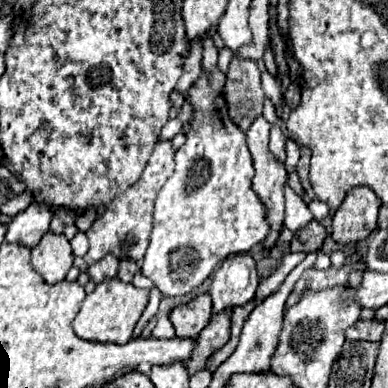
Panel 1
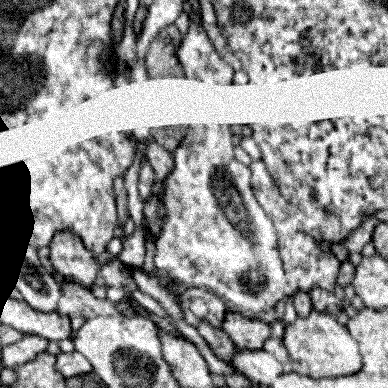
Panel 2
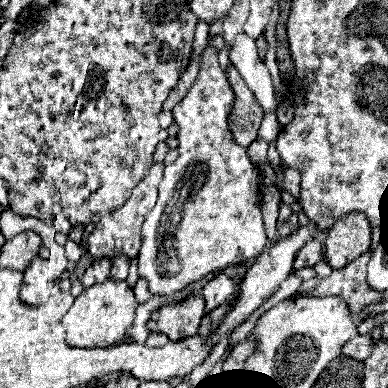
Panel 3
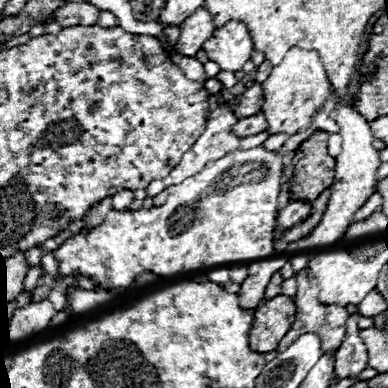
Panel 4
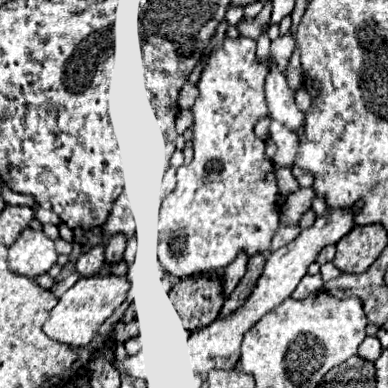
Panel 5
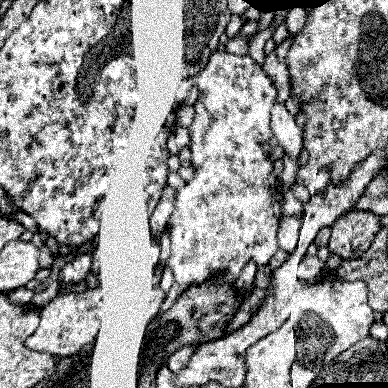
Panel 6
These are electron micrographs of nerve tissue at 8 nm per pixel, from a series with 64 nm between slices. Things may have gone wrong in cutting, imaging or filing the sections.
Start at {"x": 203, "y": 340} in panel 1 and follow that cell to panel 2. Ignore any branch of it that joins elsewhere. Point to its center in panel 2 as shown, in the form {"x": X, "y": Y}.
{"x": 221, "y": 345}

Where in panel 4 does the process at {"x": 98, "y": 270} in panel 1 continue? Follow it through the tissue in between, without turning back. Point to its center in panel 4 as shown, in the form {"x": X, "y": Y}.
{"x": 251, "y": 102}

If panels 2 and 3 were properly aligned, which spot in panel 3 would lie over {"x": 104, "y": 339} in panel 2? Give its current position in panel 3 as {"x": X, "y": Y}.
{"x": 322, "y": 326}

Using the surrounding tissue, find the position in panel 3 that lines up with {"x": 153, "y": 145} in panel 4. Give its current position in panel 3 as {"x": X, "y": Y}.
{"x": 118, "y": 162}

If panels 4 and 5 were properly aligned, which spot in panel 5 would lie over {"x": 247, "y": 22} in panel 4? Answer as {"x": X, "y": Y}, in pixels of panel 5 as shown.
{"x": 13, "y": 279}

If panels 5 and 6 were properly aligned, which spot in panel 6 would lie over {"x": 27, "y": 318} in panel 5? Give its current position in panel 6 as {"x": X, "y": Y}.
{"x": 10, "y": 333}

